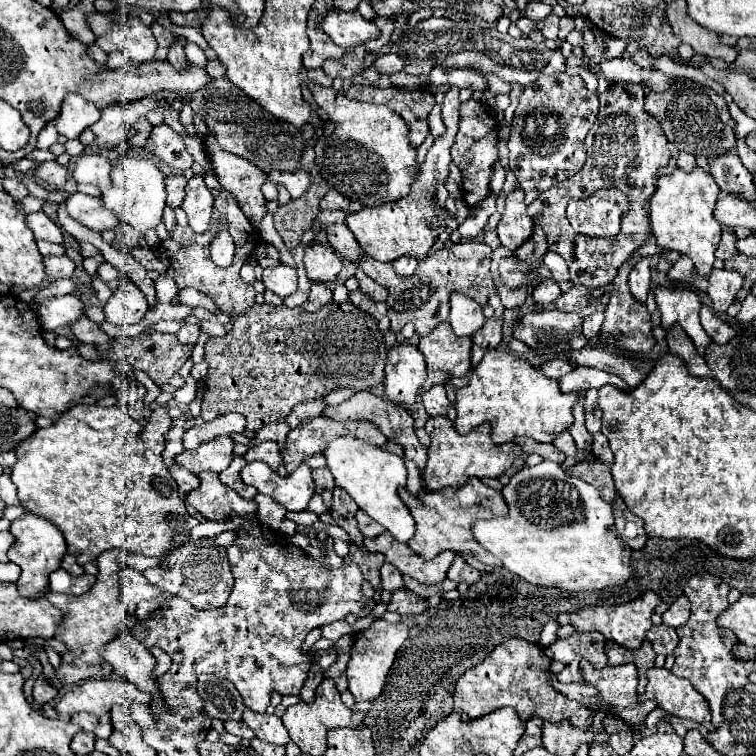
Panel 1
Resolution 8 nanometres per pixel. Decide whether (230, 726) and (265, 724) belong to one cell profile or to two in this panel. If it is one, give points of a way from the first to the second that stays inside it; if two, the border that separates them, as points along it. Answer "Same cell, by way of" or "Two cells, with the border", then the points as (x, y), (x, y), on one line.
Two cells, with the border (243, 721), (256, 734), (256, 741)

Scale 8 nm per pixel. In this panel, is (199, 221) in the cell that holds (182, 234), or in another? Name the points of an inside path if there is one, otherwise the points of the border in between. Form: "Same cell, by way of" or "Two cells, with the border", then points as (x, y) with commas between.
Two cells, with the border (189, 226), (196, 233), (204, 233), (204, 231), (207, 231), (213, 224)

